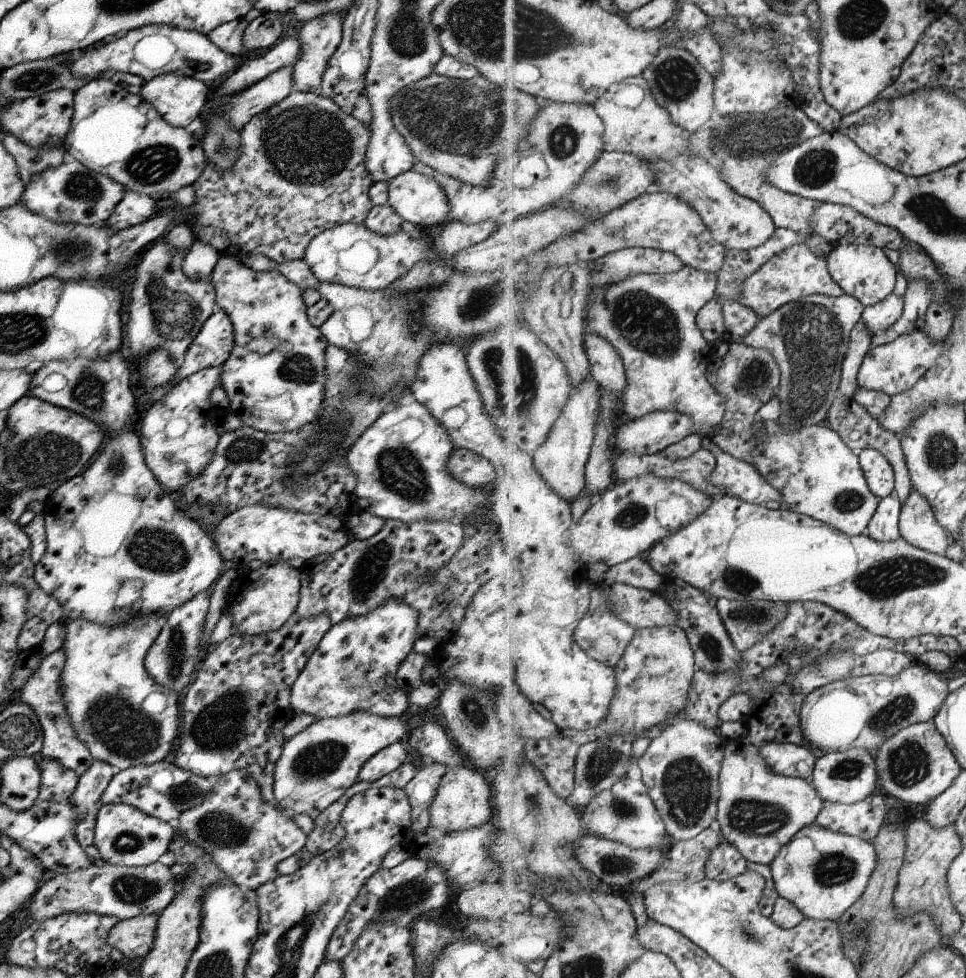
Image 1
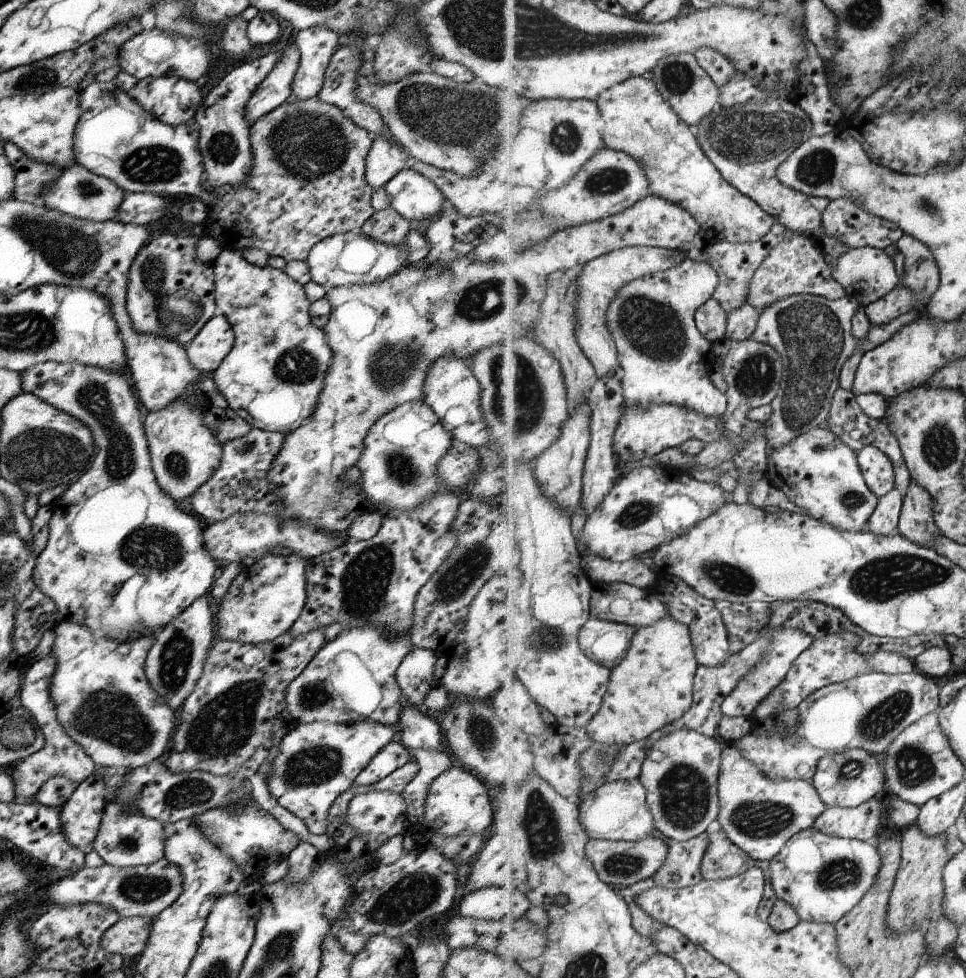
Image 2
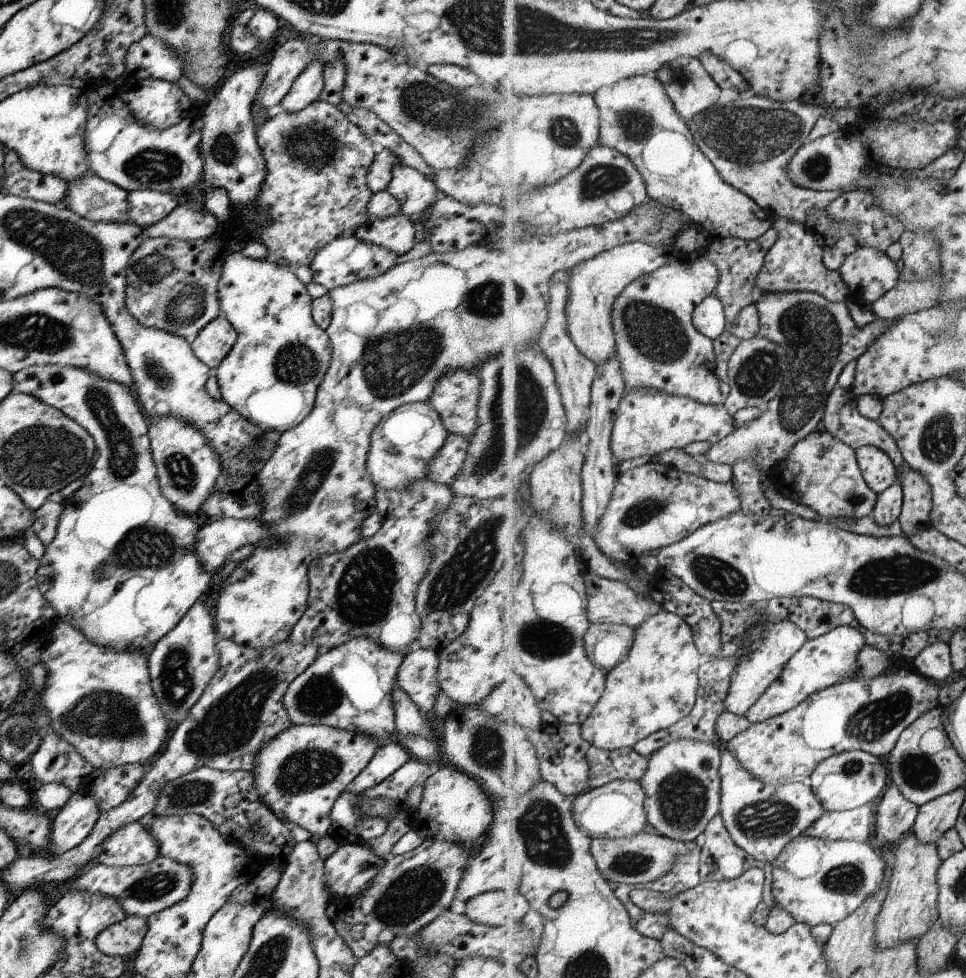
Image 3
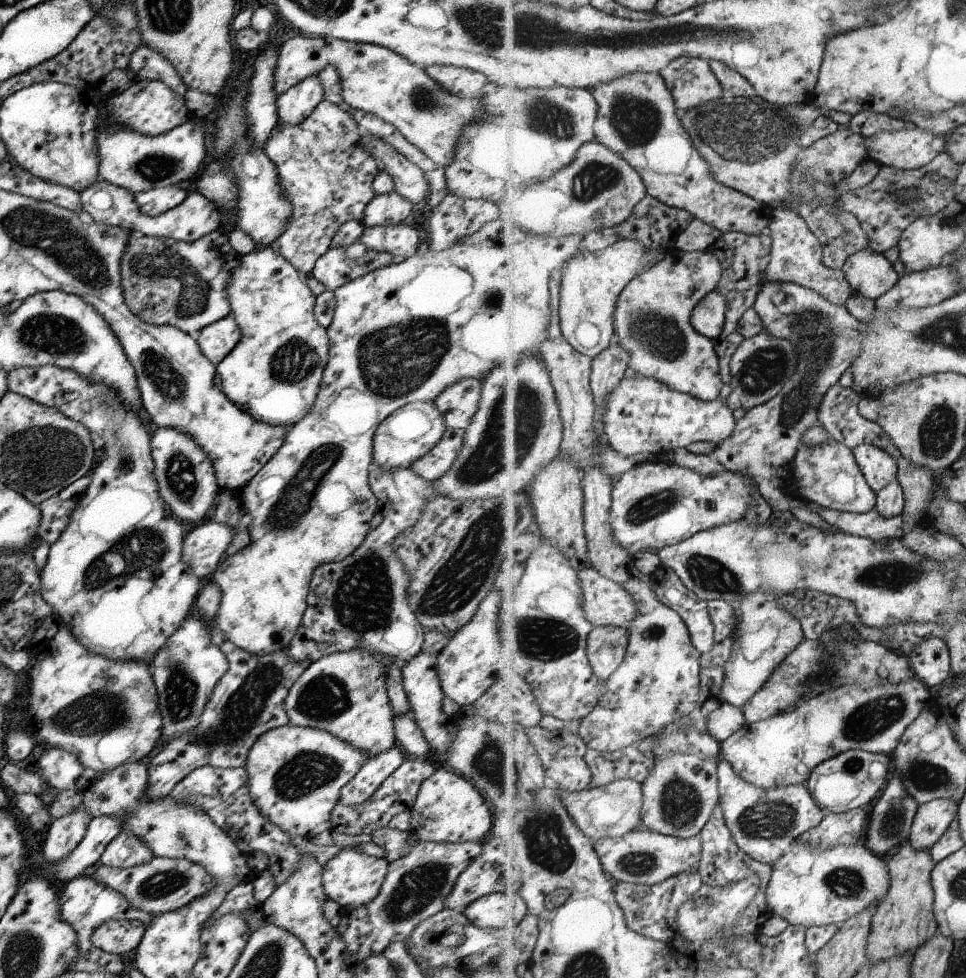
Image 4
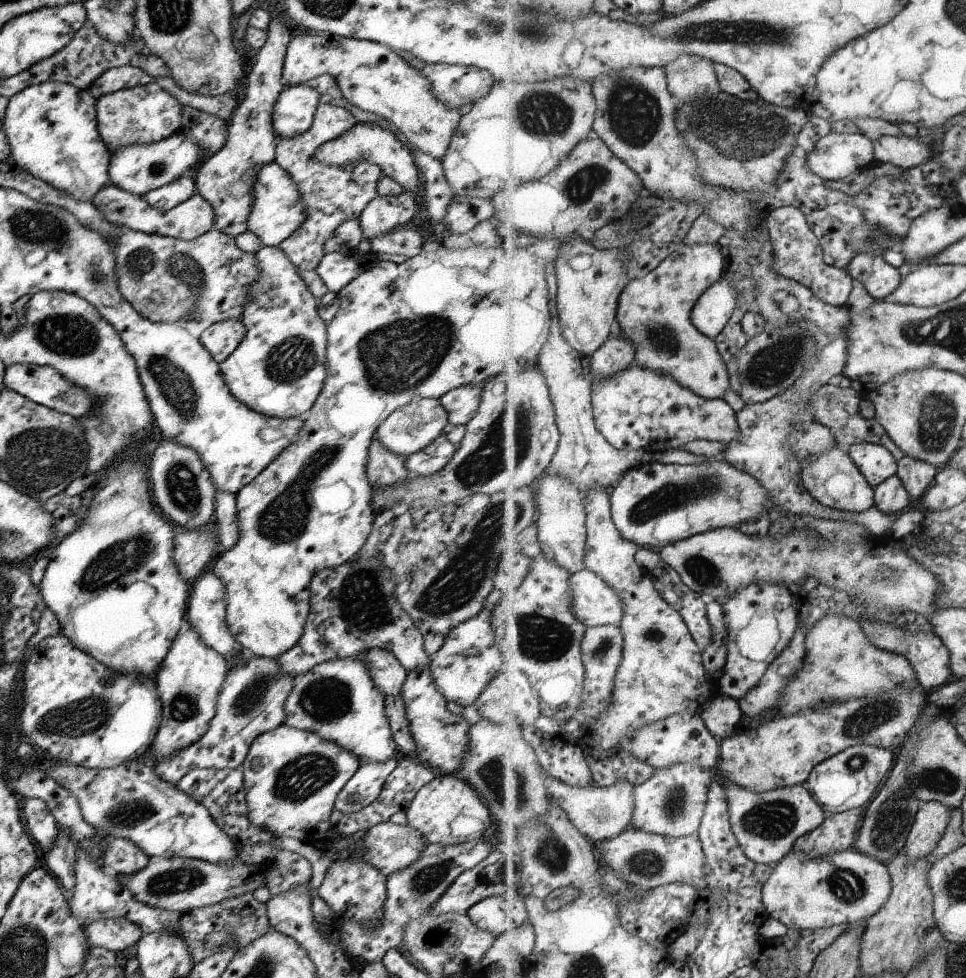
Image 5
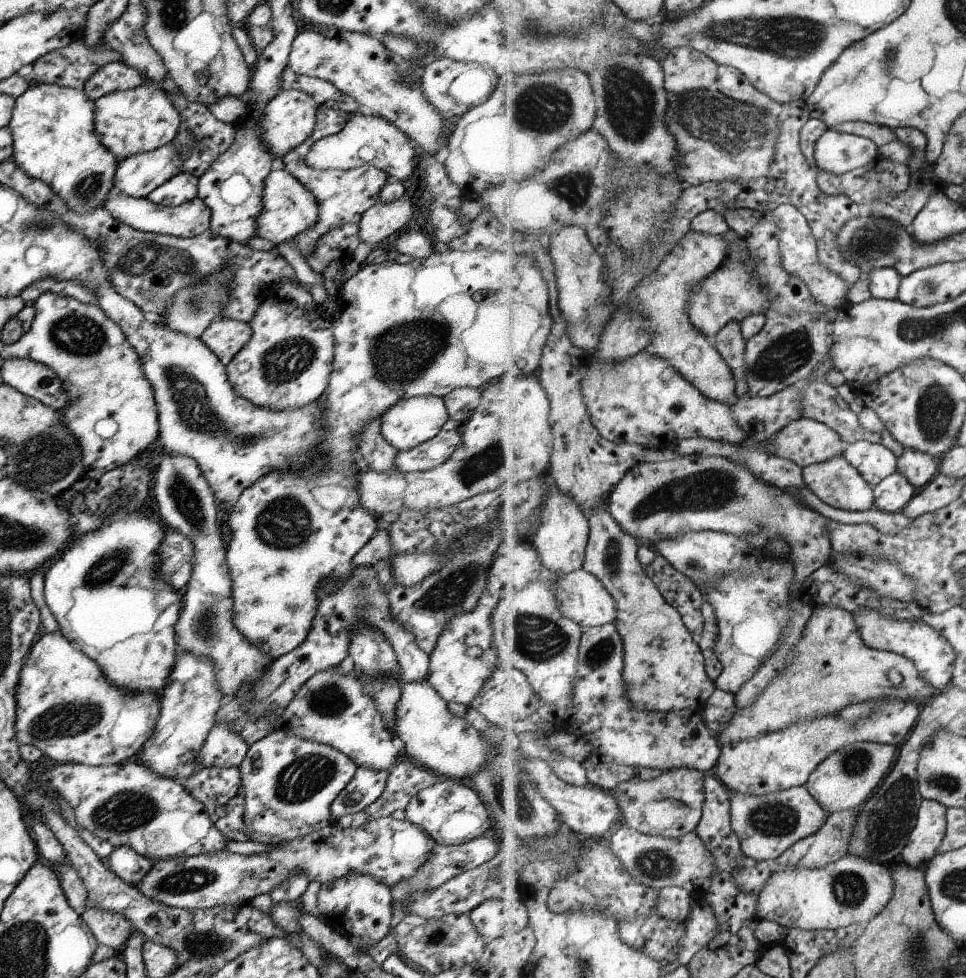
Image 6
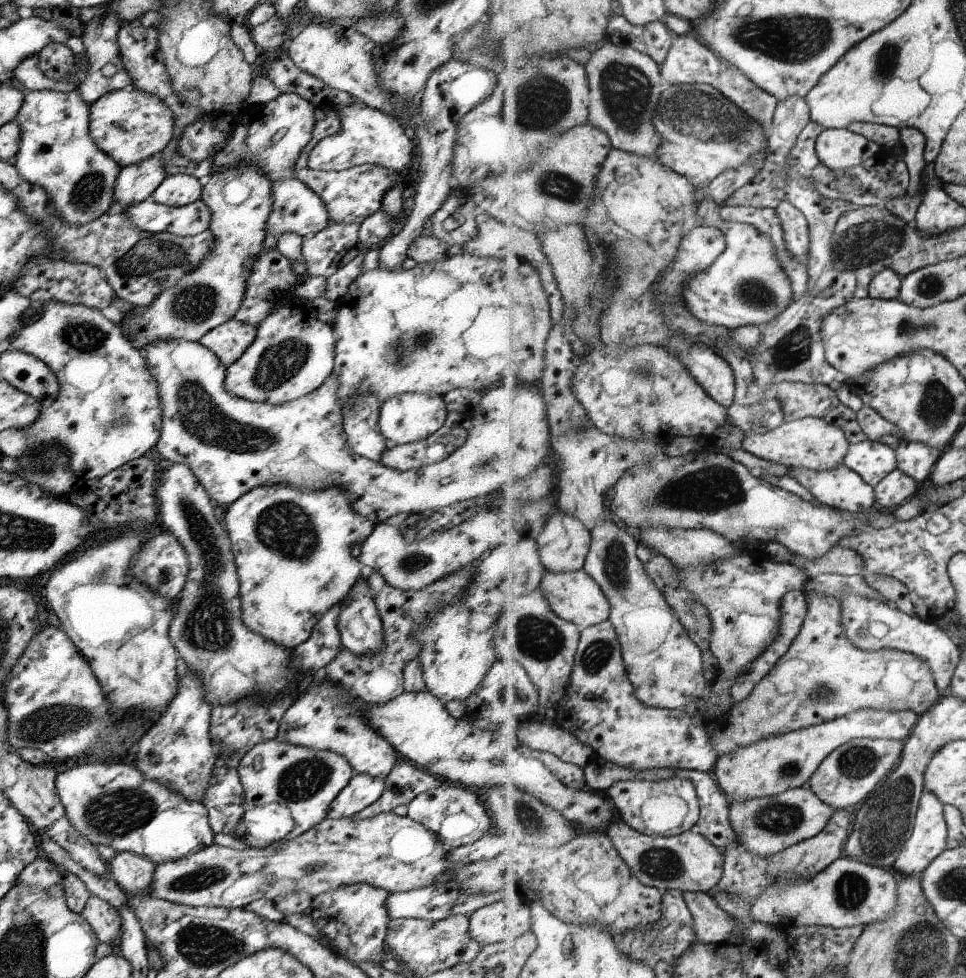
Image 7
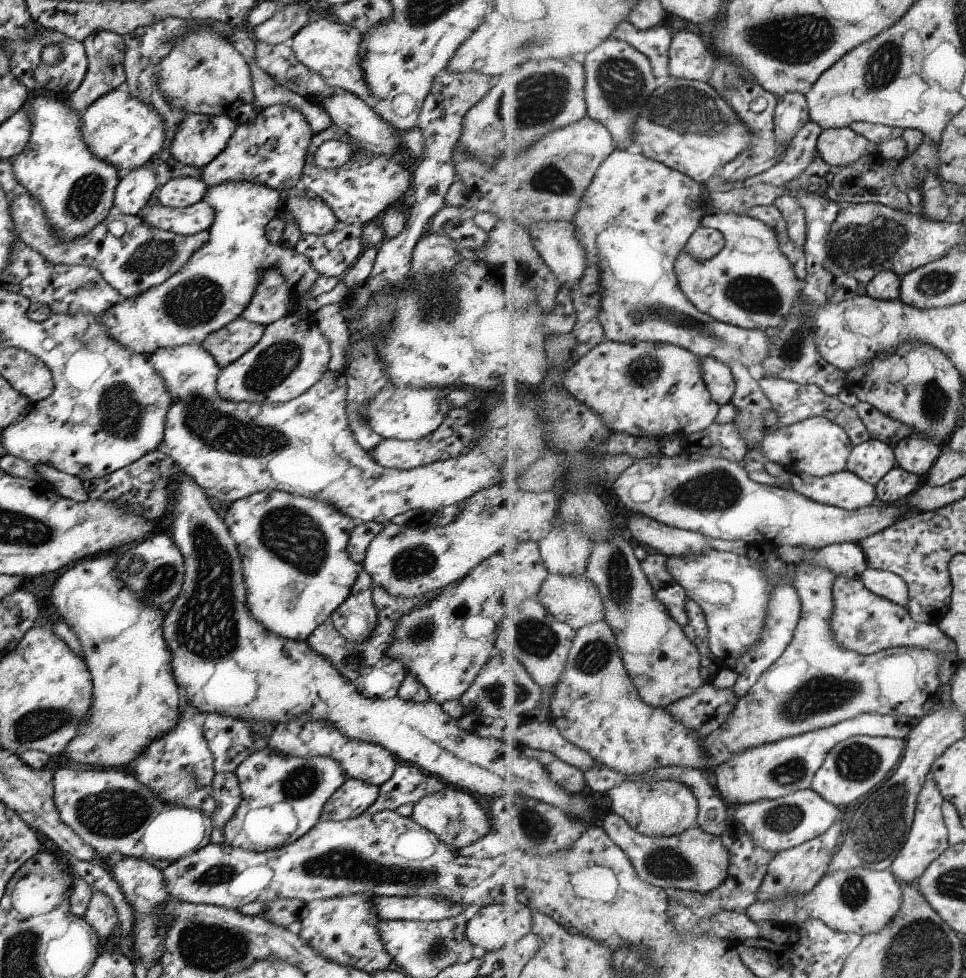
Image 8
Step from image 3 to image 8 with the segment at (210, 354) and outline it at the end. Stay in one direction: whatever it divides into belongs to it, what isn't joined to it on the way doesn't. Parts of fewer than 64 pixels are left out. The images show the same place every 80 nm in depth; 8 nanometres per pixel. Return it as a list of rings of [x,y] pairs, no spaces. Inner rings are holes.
[[[237,317],[223,328],[208,334],[200,347],[211,354],[221,368],[245,354],[261,338],[263,331],[262,324],[253,324]]]

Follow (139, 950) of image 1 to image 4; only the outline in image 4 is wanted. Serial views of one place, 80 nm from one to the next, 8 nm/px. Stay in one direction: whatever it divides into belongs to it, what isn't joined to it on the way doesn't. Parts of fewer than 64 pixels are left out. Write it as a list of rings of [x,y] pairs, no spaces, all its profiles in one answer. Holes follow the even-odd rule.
[[[107,921],[100,924],[90,936],[93,945],[109,954],[119,956],[139,944],[146,926],[139,921]]]

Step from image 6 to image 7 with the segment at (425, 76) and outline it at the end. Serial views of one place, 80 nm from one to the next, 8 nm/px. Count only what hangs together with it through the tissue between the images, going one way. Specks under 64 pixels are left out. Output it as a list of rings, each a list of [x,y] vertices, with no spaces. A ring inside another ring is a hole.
[[[455,58],[438,66],[427,77],[425,88],[418,100],[418,110],[422,125],[412,130],[412,138],[417,151],[421,151],[417,162],[417,190],[413,196],[411,212],[404,219],[405,224],[397,234],[389,235],[378,246],[378,267],[387,270],[401,268],[401,262],[407,258],[406,252],[412,240],[421,234],[425,220],[440,207],[453,188],[450,180],[452,148],[455,142],[457,123],[474,106],[483,102],[493,92],[497,71],[476,67]]]

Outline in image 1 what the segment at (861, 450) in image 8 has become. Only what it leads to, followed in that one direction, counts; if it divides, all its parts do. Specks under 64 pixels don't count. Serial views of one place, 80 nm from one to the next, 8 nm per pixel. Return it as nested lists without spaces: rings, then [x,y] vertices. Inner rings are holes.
[[[873,447],[863,449],[859,457],[873,494],[882,499],[893,493],[896,489],[896,474],[889,459]]]

